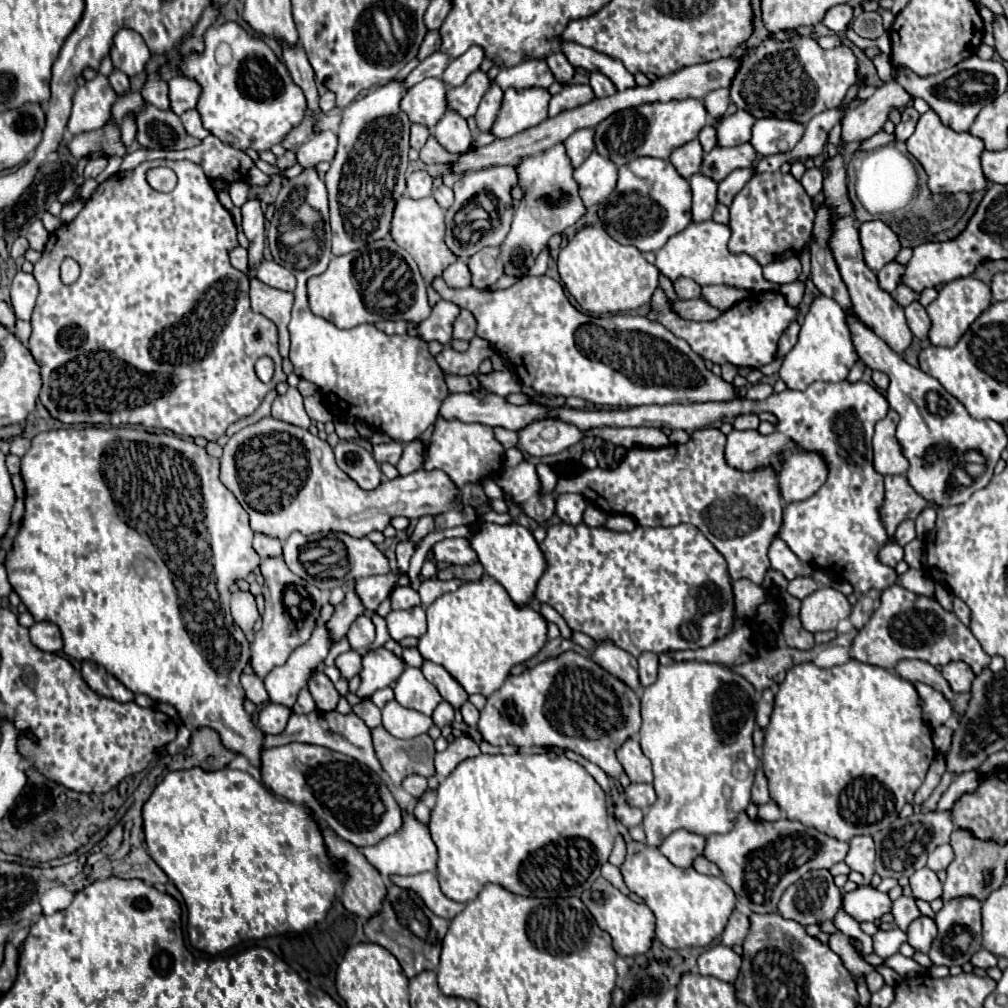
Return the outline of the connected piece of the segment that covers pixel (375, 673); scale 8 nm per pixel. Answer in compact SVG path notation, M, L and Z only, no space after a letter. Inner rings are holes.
M378 647L372 653L362 657L362 685L358 687L358 697L370 697L376 689L384 689L392 685L400 673L406 669L406 663L402 657L394 655L392 651Z

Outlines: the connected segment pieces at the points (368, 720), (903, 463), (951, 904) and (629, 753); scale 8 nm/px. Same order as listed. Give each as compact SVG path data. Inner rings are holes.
M362 699L358 705L354 705L353 712L356 713L370 729L381 725L381 710L378 709L370 699Z
M888 411L888 415L876 423L872 449L874 449L874 469L880 475L904 475L908 471L908 461L902 455L900 443L896 441L896 411Z
M962 897L962 899L952 899L946 901L944 907L936 913L938 921L938 935L932 941L932 947L928 951L928 957L932 965L964 965L970 961L970 957L982 947L982 921L980 921L980 907L982 903L972 897Z
M626 739L622 747L616 751L624 773L634 783L652 783L652 765L650 759L642 753L640 743L636 739Z

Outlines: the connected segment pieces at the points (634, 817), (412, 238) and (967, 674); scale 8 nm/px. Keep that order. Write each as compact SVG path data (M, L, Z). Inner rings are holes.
M618 801L614 815L616 815L616 819L618 819L624 827L636 827L636 825L642 823L644 811L638 809L638 807L630 807L626 801Z
M400 197L400 201L396 203L396 209L394 209L394 219L392 219L392 239L402 247L406 249L412 259L418 263L420 267L420 273L428 285L428 301L430 305L434 305L436 301L440 301L440 295L430 287L432 279L436 275L442 275L442 271L452 265L458 257L452 255L452 251L446 247L444 243L444 209L442 207L436 207L436 201L434 197L424 197L424 199L410 199L410 197Z
M954 661L954 663L944 665L942 667L942 675L946 677L946 681L950 683L954 693L966 693L966 691L970 691L972 679L976 677L972 673L972 669L964 661Z

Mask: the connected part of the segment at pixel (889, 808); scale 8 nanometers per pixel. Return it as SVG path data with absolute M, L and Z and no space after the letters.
M850 659L848 663L842 663L842 665L830 667L830 669L816 667L814 663L802 663L802 665L792 667L788 671L784 683L780 685L778 693L776 693L774 711L770 715L770 723L766 727L764 747L762 747L762 765L764 765L764 773L768 775L772 801L782 811L786 811L788 819L800 821L806 827L814 827L820 833L826 833L826 835L830 835L834 839L840 839L840 841L850 841L856 835L874 835L876 831L882 831L884 827L890 827L890 823L898 819L902 807L906 803L912 803L914 793L920 789L932 759L934 759L932 731L922 721L920 697L918 697L914 685L910 681L902 679L900 675L888 671L888 669L882 669L882 667L876 667L876 665L868 665L868 663L860 663L860 661L854 661L854 659Z

